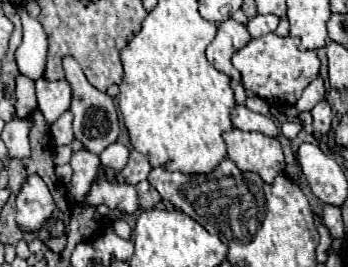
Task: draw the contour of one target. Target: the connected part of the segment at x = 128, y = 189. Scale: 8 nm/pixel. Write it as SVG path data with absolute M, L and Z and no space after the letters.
M95 179L91 185L91 195L87 197L89 205L95 207L106 204L108 207L119 207L125 213L133 213L139 205L137 191L133 185L114 185L102 179Z

